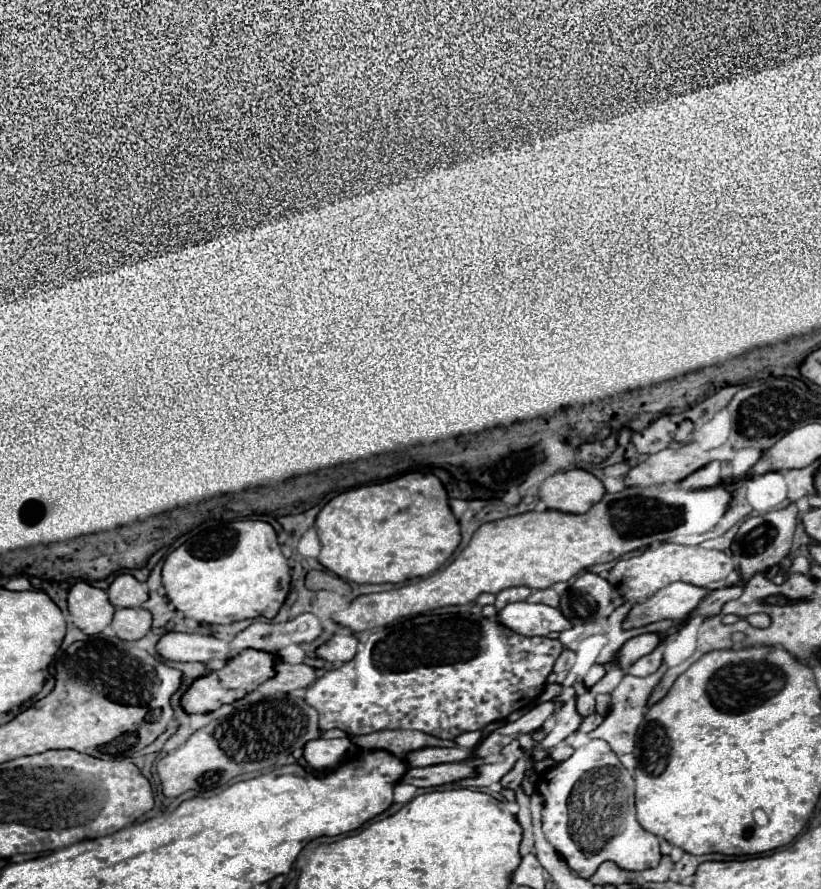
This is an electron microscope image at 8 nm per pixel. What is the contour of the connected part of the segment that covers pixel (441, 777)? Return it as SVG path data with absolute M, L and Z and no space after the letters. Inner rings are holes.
M445 763L431 767L411 767L401 783L411 783L415 787L441 787L447 783L455 783L461 779L475 777L475 767L469 763Z

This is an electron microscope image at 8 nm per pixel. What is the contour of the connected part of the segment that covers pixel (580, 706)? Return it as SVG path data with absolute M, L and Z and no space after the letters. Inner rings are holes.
M583 691L577 695L577 711L581 713L581 717L589 717L595 713L595 693L591 691Z

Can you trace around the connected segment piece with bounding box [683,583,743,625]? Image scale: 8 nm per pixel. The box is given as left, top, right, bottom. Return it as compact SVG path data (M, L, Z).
M741 583L739 585L733 585L733 587L723 587L723 589L717 589L717 591L711 591L711 595L709 597L705 597L699 605L697 605L697 609L689 615L689 619L683 623L683 625L687 625L693 617L697 617L697 615L701 615L701 617L715 617L715 615L719 615L721 613L721 609L723 609L723 605L727 603L727 601L733 601L733 599L739 599L739 595L743 593L743 587L741 587Z

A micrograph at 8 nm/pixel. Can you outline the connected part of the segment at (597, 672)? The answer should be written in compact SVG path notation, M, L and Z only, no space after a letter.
M595 663L595 665L589 669L589 673L585 675L585 679L583 679L583 685L585 685L585 687L593 687L595 683L599 683L599 681L603 679L603 675L605 675L605 665L599 665L599 663Z

